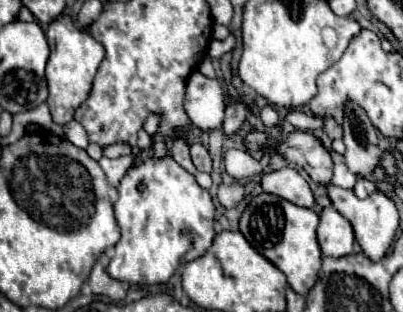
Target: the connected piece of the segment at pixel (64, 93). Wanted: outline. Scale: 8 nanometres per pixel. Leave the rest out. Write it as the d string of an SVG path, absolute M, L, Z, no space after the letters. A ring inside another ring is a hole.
M58 16L46 30L46 38L50 40L50 58L46 64L46 80L48 80L48 106L56 124L66 126L74 120L76 108L90 96L92 80L96 70L106 56L104 46L96 42L88 32L82 32L74 26L70 16Z

